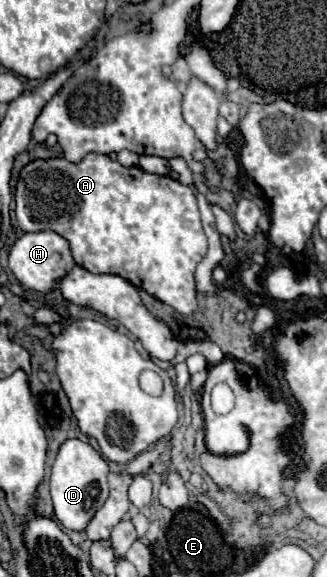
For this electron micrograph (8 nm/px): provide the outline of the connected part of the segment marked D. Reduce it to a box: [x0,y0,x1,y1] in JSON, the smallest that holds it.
[49,438,109,532]

